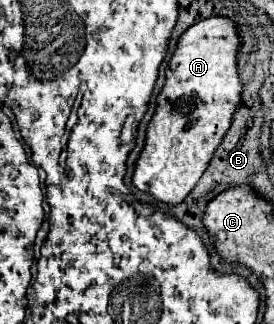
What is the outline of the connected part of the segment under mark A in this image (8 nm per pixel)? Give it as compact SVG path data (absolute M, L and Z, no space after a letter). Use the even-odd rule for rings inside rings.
M208 17L186 29L166 69L166 83L158 95L156 113L148 125L146 147L136 161L134 185L158 201L178 205L202 177L242 101L238 55L242 39L228 17Z

